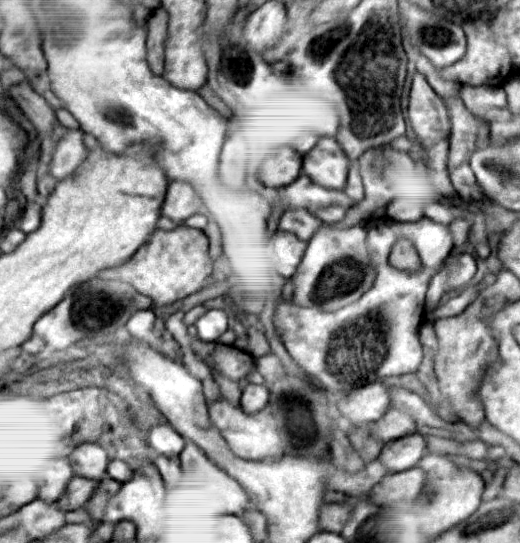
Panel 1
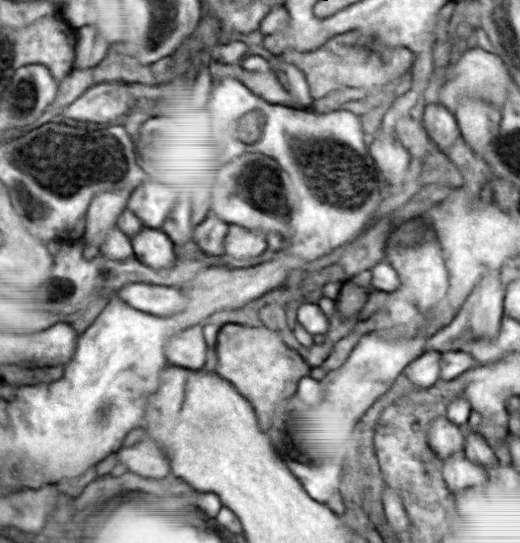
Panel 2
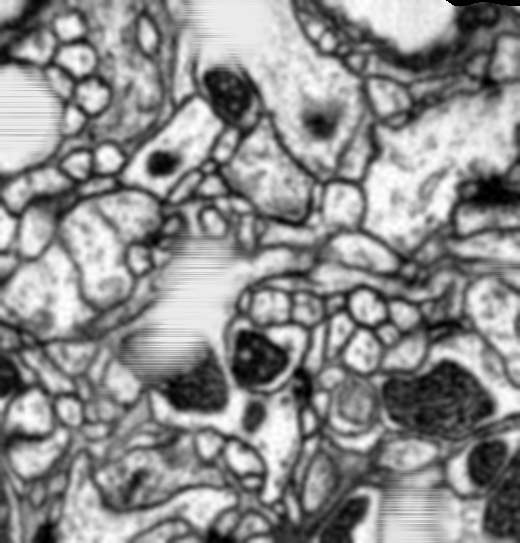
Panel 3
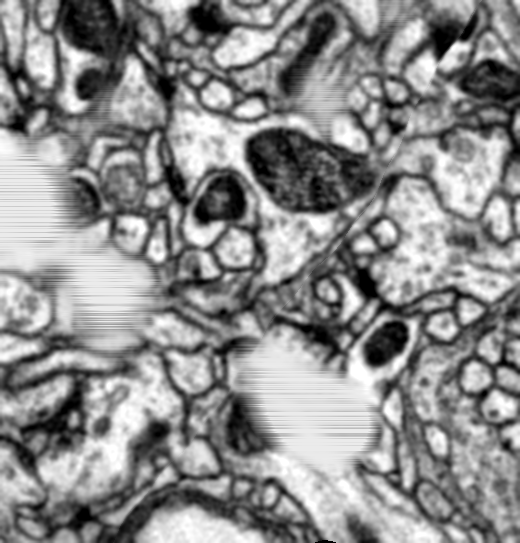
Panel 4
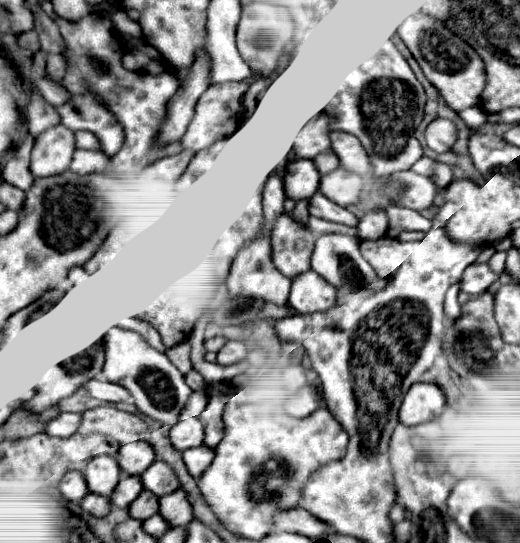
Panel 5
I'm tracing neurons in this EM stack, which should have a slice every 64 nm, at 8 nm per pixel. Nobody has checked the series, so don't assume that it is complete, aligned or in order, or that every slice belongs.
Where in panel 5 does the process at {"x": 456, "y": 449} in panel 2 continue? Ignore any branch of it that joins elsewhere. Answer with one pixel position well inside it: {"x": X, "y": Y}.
{"x": 135, "y": 458}

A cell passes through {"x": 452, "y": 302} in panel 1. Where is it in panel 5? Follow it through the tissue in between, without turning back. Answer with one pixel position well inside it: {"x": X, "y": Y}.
{"x": 452, "y": 309}

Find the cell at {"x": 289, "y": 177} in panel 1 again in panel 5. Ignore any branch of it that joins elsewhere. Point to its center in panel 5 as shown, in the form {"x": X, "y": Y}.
{"x": 301, "y": 180}

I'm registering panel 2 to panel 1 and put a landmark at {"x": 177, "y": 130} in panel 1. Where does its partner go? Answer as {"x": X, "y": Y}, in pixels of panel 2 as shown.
{"x": 118, "y": 354}

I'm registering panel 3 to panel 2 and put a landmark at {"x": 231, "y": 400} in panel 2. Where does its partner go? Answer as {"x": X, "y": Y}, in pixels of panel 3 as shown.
{"x": 299, "y": 145}

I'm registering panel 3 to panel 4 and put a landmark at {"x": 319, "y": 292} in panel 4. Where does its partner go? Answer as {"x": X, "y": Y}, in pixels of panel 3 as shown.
{"x": 221, "y": 225}

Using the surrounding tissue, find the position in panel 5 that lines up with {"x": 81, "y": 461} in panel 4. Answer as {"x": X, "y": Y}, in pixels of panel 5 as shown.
{"x": 91, "y": 58}

